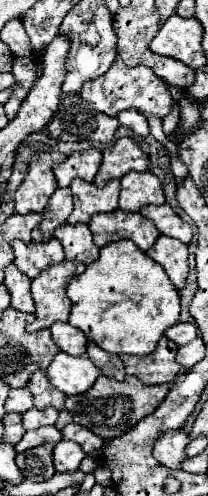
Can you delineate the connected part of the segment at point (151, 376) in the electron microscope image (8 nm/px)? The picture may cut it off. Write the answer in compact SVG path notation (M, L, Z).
M163 335L153 353L143 357L121 355L121 361L125 363L127 375L139 377L139 381L145 385L161 385L173 383L175 375L181 371L181 365L175 361L175 353L177 345Z

